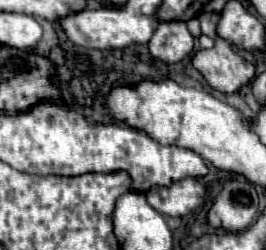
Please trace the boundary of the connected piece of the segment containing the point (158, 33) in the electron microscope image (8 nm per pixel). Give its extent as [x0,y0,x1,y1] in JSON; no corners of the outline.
[149,21,193,63]

